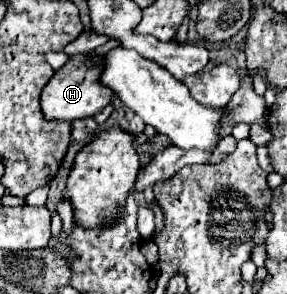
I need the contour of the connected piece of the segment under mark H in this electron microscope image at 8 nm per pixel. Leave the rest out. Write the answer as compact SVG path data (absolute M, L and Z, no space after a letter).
M73 54L61 70L53 74L41 94L41 108L47 120L77 120L101 112L113 96L113 90L101 84L101 60L95 54Z

